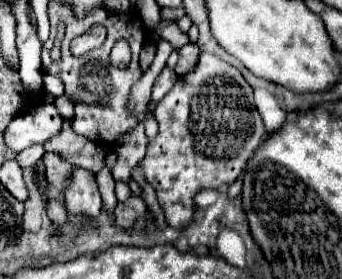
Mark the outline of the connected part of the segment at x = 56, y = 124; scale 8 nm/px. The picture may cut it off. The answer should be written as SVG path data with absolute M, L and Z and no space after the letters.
M45 104L43 108L15 116L9 122L7 130L3 132L3 136L5 136L5 146L15 154L19 154L31 144L45 142L59 130L61 130L61 114L55 110L53 104Z

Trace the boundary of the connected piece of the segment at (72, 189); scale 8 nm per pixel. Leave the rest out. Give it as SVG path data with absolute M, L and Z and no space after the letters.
M75 168L73 184L65 192L65 208L71 214L85 214L89 218L99 218L101 206L103 202L97 190L95 174L85 168Z

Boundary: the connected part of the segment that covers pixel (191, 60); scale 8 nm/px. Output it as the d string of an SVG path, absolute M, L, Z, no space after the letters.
M193 44L183 46L183 48L179 50L179 62L177 62L177 66L175 66L175 72L177 72L179 76L191 72L191 70L195 68L195 64L197 64L197 58L199 58L199 48L197 48L197 46L193 46Z

